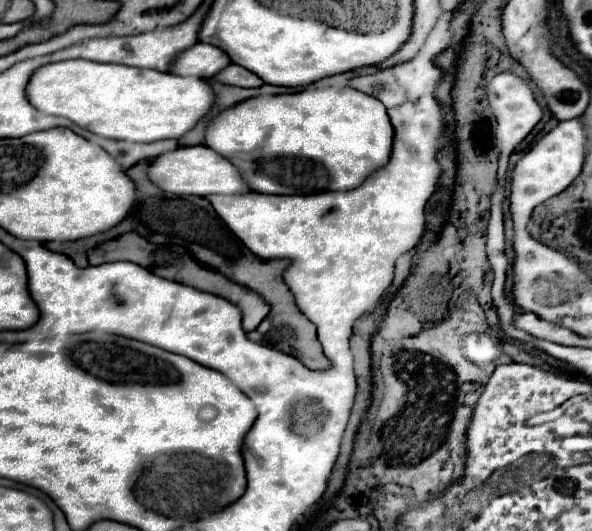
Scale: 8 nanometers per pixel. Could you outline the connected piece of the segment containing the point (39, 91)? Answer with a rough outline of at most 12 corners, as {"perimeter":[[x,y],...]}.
{"perimeter":[[95,61],[33,71],[47,115],[137,143],[211,109],[203,79]]}

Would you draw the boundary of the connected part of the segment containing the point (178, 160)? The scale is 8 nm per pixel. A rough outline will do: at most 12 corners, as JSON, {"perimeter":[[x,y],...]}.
{"perimeter":[[205,145],[153,159],[147,175],[175,195],[249,191],[237,167]]}

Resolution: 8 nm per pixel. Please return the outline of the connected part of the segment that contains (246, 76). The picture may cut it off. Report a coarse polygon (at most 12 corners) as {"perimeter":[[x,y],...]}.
{"perimeter":[[233,63],[213,79],[223,85],[261,87],[255,73]]}

